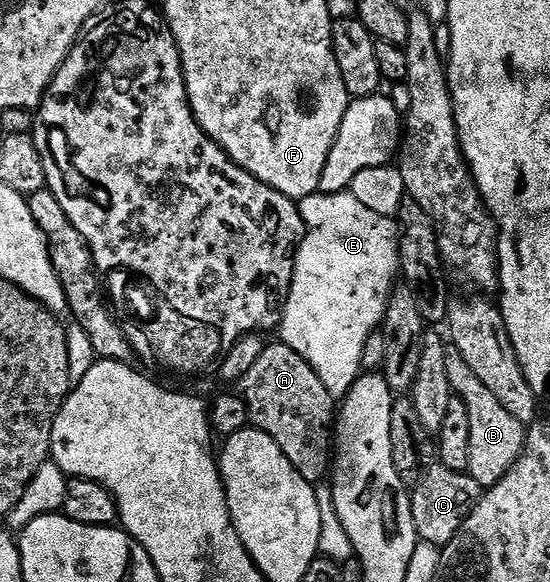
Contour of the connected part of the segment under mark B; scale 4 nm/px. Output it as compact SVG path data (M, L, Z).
M454 349L447 353L447 381L451 381L453 394L461 398L463 405L467 405L467 417L471 417L471 461L467 473L479 481L482 489L494 487L525 450L526 424L507 413L498 398L475 377L474 370Z

